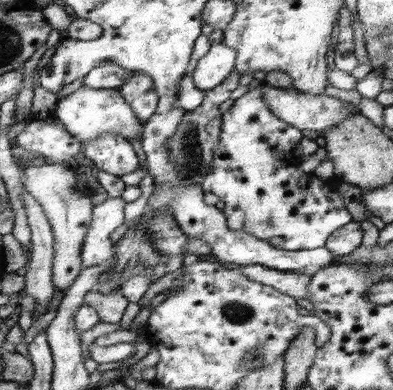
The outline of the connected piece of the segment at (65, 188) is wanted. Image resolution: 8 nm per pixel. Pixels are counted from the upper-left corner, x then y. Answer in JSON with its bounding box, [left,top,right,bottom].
[20,162,94,294]

